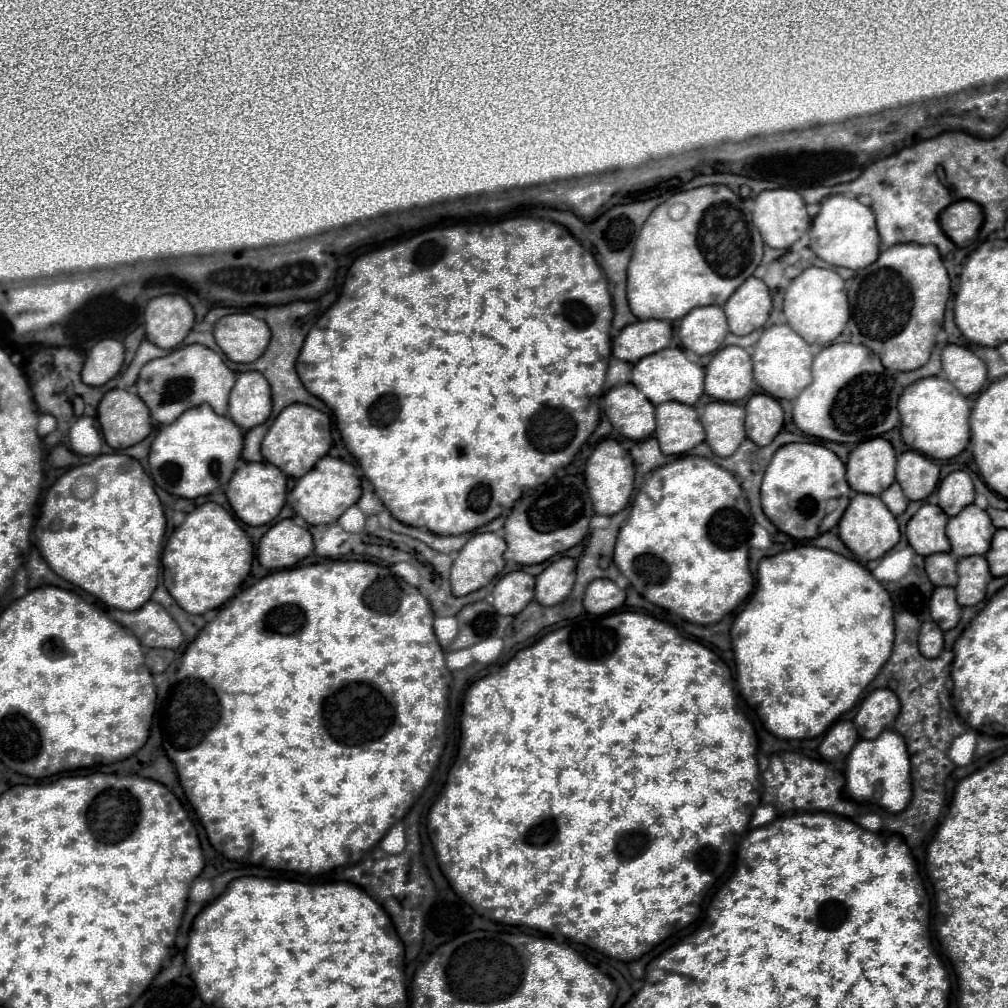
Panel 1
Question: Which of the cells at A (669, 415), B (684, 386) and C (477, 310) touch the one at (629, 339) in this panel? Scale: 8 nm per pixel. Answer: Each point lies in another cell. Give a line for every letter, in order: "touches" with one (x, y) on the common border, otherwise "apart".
A: apart
B: touches (651, 353)
C: touches (610, 346)

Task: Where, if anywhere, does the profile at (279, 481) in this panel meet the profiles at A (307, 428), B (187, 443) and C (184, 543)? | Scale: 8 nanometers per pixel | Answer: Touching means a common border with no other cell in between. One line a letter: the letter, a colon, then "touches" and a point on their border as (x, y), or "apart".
A: touches (277, 468)
B: touches (232, 474)
C: touches (236, 518)

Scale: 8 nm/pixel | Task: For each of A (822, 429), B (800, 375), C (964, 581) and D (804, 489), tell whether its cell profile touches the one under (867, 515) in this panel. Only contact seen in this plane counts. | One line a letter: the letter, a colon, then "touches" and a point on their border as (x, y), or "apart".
A: apart
B: apart
C: apart
D: touches (845, 509)

